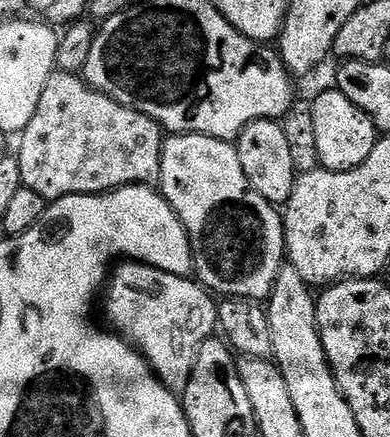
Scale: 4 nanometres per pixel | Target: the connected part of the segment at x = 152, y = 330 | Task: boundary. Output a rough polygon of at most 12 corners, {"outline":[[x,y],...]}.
{"outline":[[131,260],[104,293],[109,328],[182,395],[218,329],[190,277]]}

